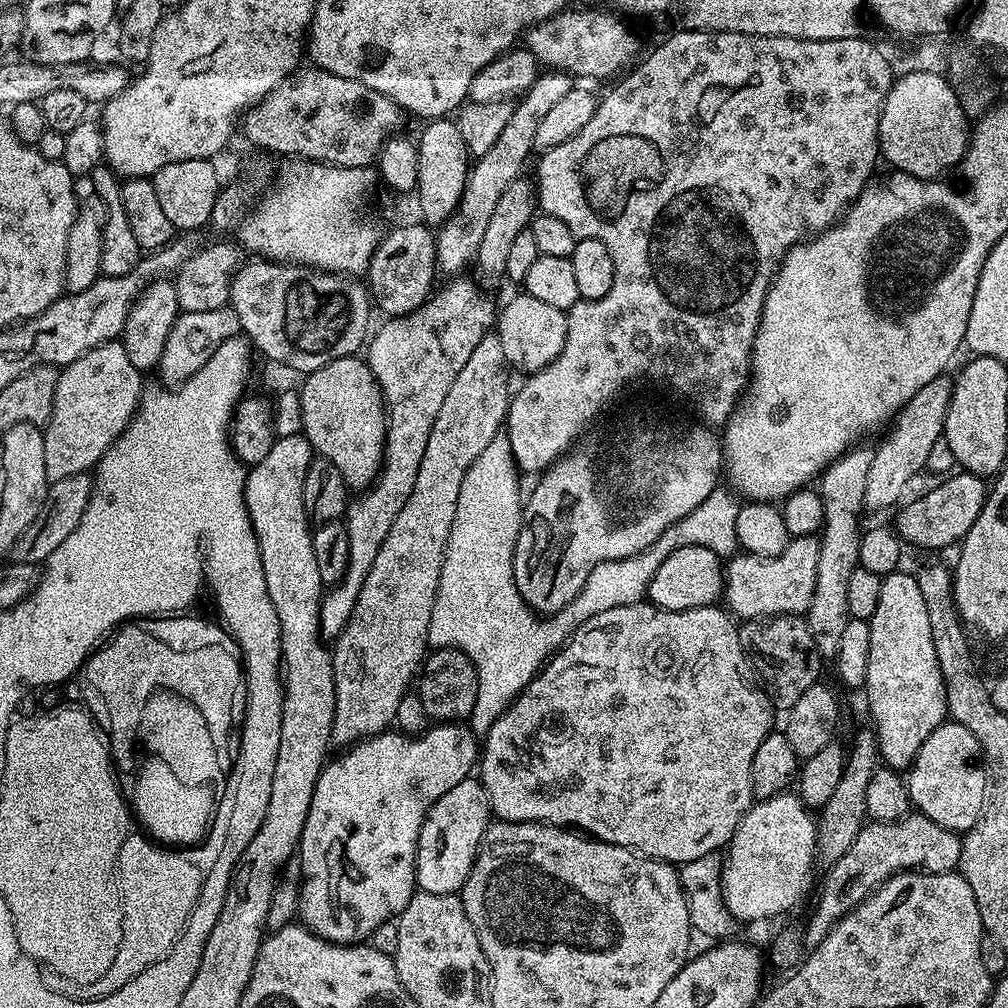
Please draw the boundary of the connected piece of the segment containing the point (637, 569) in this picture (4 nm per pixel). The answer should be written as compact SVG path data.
M717 486L710 494L710 498L706 498L706 502L702 502L694 511L686 514L686 518L670 525L645 552L621 560L607 560L596 565L594 570L590 570L590 578L586 578L586 586L582 586L574 602L570 602L550 617L537 619L540 621L532 628L533 650L538 655L544 656L543 658L551 657L567 644L570 637L578 630L578 626L594 618L594 614L602 614L602 610L614 610L614 606L641 603L647 597L648 587L654 578L654 573L658 571L658 566L662 566L662 562L666 562L666 558L682 546L706 546L721 558L737 555L736 527L740 506L741 501L735 491Z

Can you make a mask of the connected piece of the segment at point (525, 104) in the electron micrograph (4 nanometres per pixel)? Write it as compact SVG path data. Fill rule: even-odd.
M552 70L546 72L546 75L539 75L530 90L513 107L510 120L498 141L494 142L494 146L486 154L477 157L475 164L469 169L467 184L463 188L455 214L439 225L435 233L436 265L443 275L457 275L464 270L467 263L469 265L473 261L499 198L513 181L521 177L521 170L529 154L533 153L533 140L539 122L542 122L551 107L560 102L572 87L573 77L565 72Z

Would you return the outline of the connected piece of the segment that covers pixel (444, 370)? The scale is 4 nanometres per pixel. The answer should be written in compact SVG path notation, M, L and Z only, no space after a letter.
M460 274L449 279L444 289L437 291L417 312L408 316L394 316L385 319L380 329L371 333L366 344L366 362L374 374L384 395L388 413L388 433L384 439L384 460L380 463L380 472L374 483L353 495L348 501L346 523L350 534L350 562L346 566L346 574L338 584L333 584L325 591L320 602L320 635L335 638L350 622L350 614L354 614L354 602L358 602L358 593L362 590L362 582L366 582L366 574L370 574L370 566L374 566L374 558L390 534L390 525L398 518L406 498L410 498L410 490L414 490L414 482L418 478L418 465L422 462L422 454L426 454L426 442L430 438L430 429L434 427L434 418L438 418L438 410L442 410L442 401L454 386L454 378L462 371L462 366L470 358L474 346L482 342L484 336L493 331L498 319L497 305L492 305L486 297L480 296L476 289L475 279L467 280Z

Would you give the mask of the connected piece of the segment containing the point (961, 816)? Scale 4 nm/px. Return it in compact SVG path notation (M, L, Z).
M955 722L939 724L934 734L922 742L922 750L918 750L916 761L907 769L906 779L915 811L952 832L968 832L984 813L988 773L982 763L980 740L966 726Z

